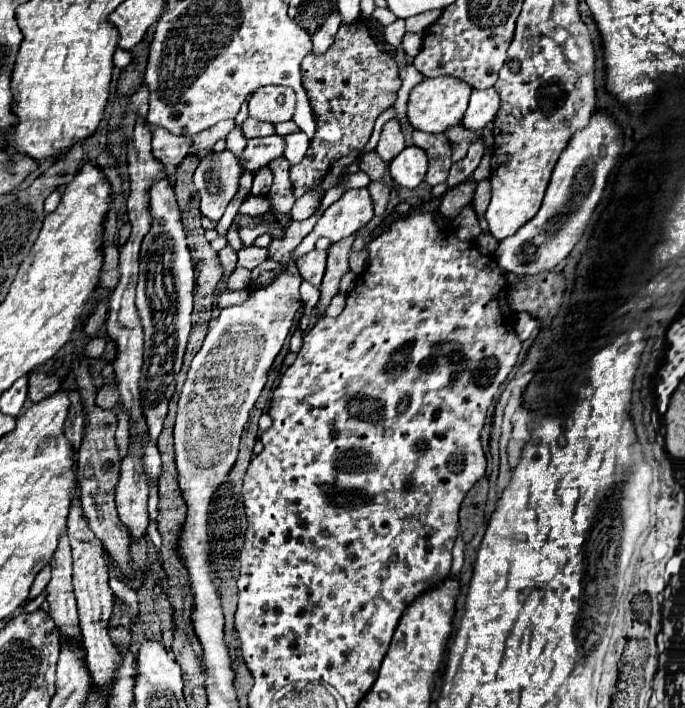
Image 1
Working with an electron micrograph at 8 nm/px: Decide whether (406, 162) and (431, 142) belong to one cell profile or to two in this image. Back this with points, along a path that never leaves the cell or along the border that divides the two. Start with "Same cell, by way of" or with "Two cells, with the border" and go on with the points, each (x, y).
Two cells, with the border (414, 144), (418, 145), (419, 147), (421, 147), (421, 149), (424, 149), (427, 152), (428, 171), (424, 181)

